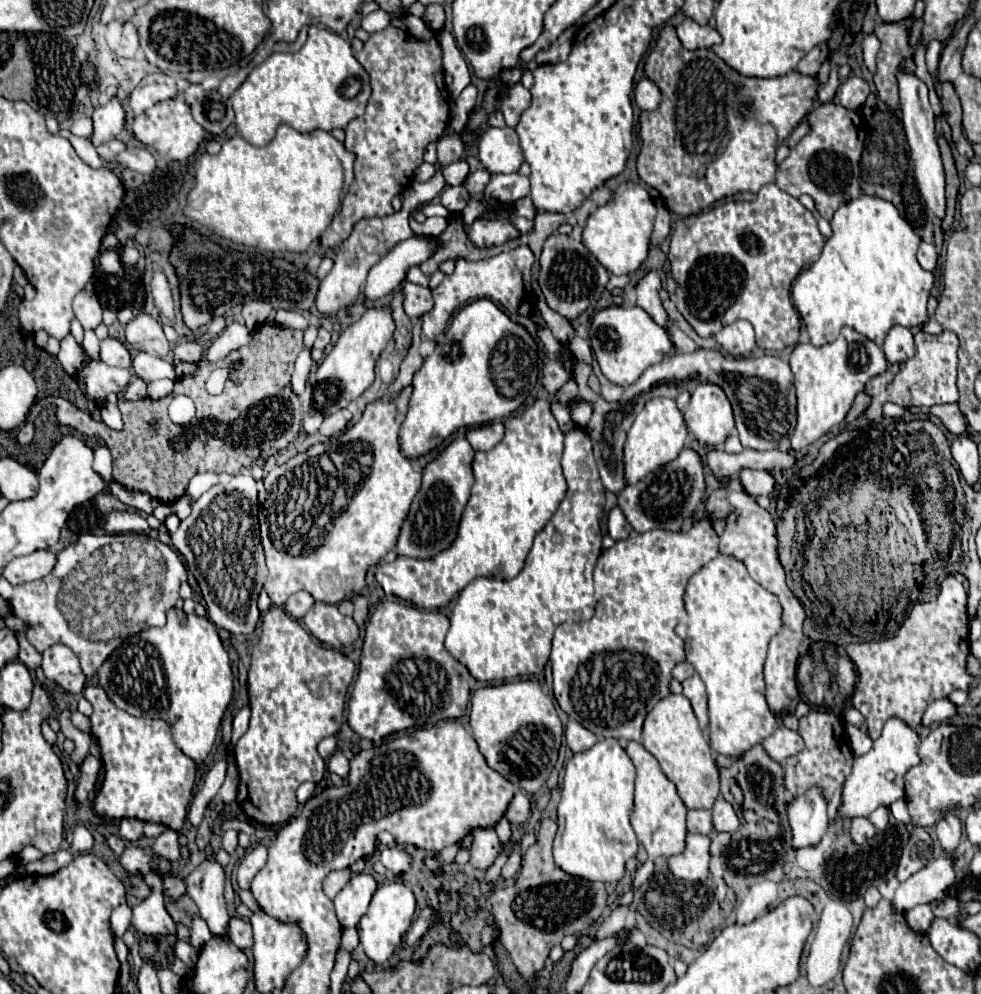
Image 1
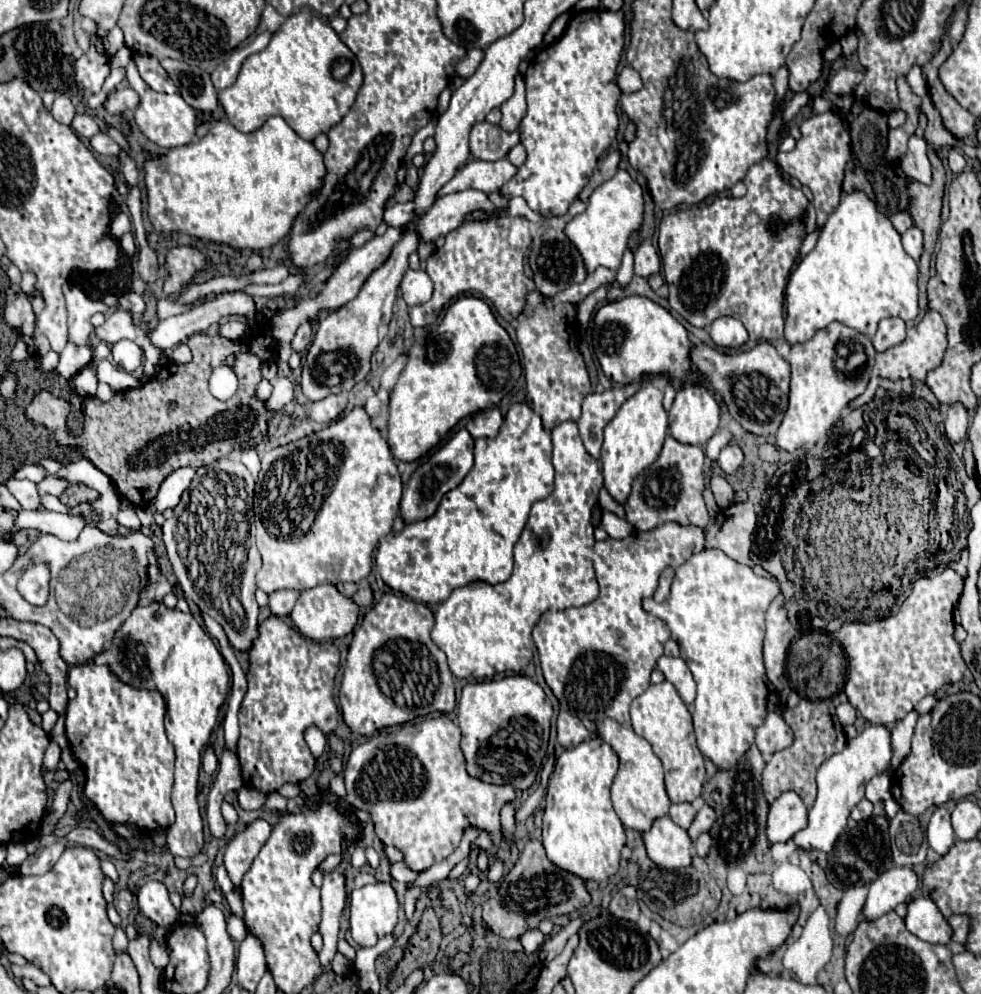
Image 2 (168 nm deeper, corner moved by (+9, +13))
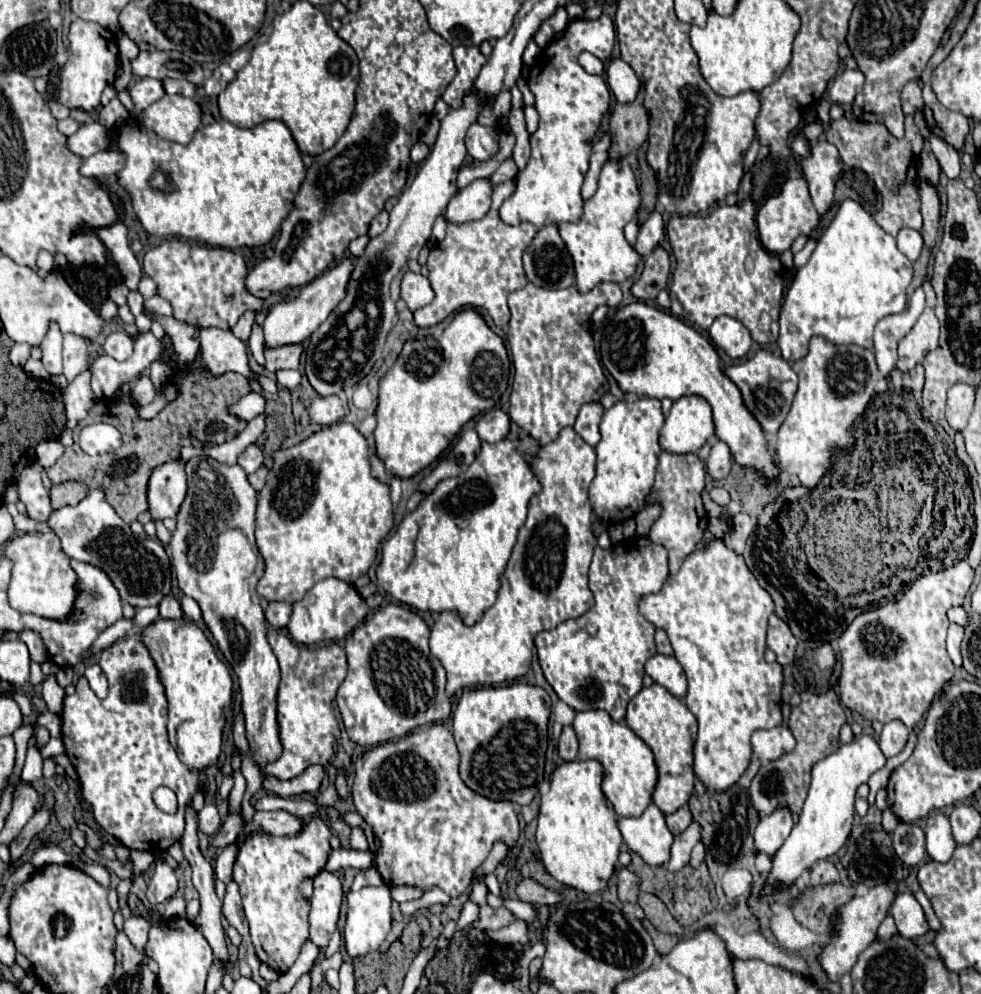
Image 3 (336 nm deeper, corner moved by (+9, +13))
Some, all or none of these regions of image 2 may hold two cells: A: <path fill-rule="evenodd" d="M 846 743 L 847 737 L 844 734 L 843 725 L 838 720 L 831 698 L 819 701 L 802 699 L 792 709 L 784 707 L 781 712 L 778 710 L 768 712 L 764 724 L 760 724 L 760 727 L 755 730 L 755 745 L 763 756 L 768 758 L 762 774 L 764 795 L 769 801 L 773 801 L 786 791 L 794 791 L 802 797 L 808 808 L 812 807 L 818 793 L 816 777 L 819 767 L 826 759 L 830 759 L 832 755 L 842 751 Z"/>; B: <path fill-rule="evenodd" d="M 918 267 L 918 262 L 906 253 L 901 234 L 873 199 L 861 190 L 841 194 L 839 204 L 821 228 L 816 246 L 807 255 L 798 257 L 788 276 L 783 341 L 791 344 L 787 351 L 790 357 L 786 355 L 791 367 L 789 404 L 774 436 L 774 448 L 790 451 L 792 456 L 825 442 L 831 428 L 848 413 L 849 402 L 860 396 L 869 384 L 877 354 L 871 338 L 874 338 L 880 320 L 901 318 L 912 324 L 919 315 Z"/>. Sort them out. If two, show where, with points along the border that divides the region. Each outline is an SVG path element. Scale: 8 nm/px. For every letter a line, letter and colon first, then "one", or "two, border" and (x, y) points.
A: two, border (781, 711), (783, 720), (793, 733), (793, 740), (789, 746), (777, 750), (767, 757)
B: two, border (870, 338), (856, 328), (832, 320), (807, 340), (791, 345)

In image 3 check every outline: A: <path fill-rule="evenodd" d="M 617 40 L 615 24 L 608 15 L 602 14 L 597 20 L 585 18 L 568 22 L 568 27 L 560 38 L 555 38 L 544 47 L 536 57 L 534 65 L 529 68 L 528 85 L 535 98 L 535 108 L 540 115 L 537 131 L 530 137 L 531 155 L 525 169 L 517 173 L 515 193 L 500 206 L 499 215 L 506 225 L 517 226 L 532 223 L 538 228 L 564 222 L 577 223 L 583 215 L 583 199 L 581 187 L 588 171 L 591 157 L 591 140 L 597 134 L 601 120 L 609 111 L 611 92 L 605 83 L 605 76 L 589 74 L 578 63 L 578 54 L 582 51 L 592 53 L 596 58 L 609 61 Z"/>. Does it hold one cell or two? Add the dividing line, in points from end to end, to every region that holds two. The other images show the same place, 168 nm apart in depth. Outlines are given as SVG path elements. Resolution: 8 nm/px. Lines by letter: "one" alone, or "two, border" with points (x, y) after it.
A: one

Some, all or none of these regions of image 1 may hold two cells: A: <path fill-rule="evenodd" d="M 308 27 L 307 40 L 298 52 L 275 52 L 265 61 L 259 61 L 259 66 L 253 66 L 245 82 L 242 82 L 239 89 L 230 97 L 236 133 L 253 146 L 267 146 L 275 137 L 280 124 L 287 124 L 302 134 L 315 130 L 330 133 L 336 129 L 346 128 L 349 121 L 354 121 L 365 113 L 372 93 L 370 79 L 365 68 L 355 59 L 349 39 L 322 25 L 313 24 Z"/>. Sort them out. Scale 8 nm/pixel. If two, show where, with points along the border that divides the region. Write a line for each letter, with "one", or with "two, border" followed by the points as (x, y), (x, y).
A: one

